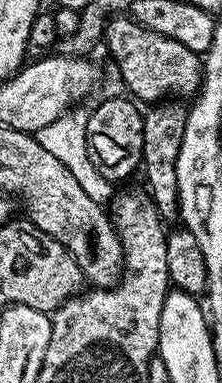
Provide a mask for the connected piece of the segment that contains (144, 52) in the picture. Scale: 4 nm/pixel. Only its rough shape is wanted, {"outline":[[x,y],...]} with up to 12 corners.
{"outline":[[114,16],[104,45],[138,103],[201,89],[202,59]]}

